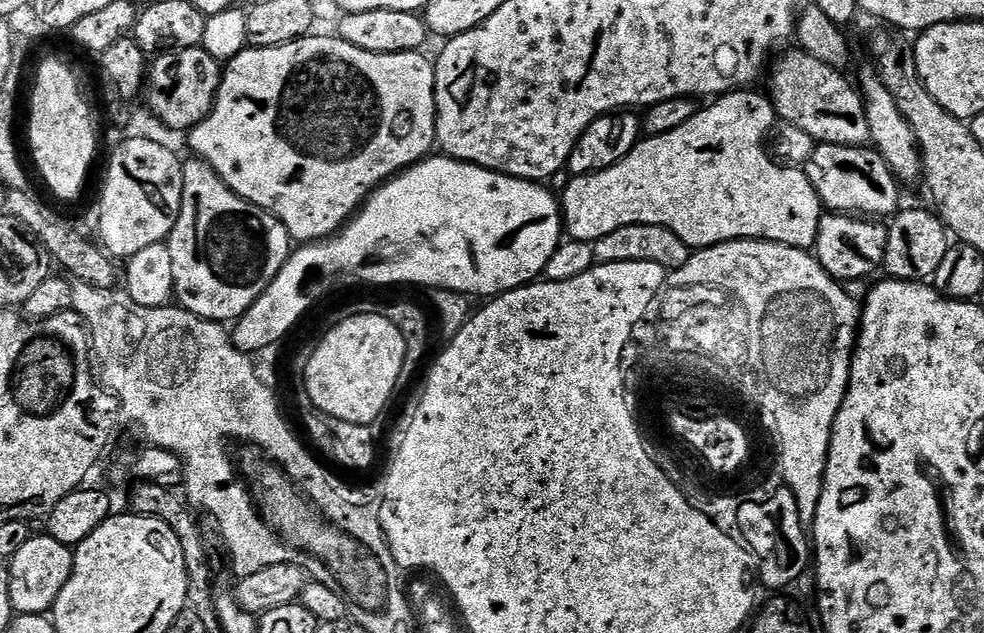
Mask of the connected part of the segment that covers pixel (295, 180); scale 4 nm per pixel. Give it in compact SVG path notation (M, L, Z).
M309 34L301 40L295 40L273 48L253 48L248 46L232 60L227 61L216 90L216 99L211 112L205 115L194 128L187 133L187 147L196 152L220 176L224 185L244 200L257 204L264 211L272 213L284 223L289 237L296 242L315 242L323 240L337 232L356 215L364 201L397 174L406 171L427 160L433 155L436 143L438 117L436 114L436 69L433 61L423 56L424 52L380 53L359 49L358 46L343 40L339 35L316 36Z

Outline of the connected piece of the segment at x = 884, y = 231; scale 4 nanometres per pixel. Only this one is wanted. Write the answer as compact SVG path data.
M824 214L820 217L820 229L816 235L814 255L820 261L824 271L837 282L844 280L860 280L871 274L875 268L879 269L884 263L884 251L888 241L888 228L883 223L872 218L861 218L856 214Z

